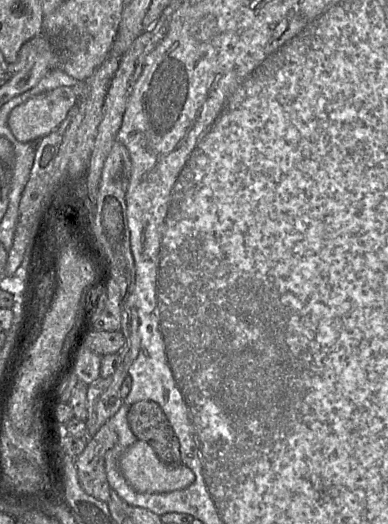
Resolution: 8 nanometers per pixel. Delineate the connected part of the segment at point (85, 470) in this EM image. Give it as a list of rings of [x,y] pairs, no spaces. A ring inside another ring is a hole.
[[[108,420],[92,437],[86,439],[83,452],[75,459],[82,489],[105,503],[110,501],[111,490],[105,473],[105,454],[116,445],[117,439]]]

